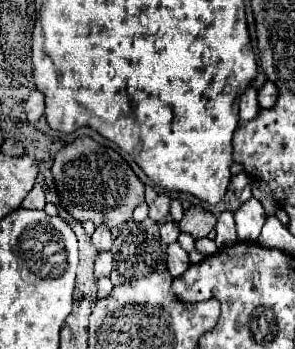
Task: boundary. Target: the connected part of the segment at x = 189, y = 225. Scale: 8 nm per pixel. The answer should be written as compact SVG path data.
M191 206L189 210L185 210L179 228L189 232L197 240L197 238L205 238L215 228L215 222L217 218L211 212L203 210L201 206Z

